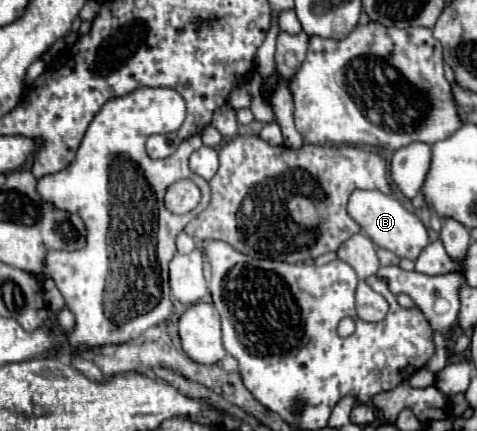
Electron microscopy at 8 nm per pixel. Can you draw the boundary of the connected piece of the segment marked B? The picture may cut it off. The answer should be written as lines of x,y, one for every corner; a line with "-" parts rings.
355,190
349,196
347,212
377,246
391,250
399,258
415,260
419,252
429,244
429,236
421,220
413,212
405,210
393,196
383,194
379,190

